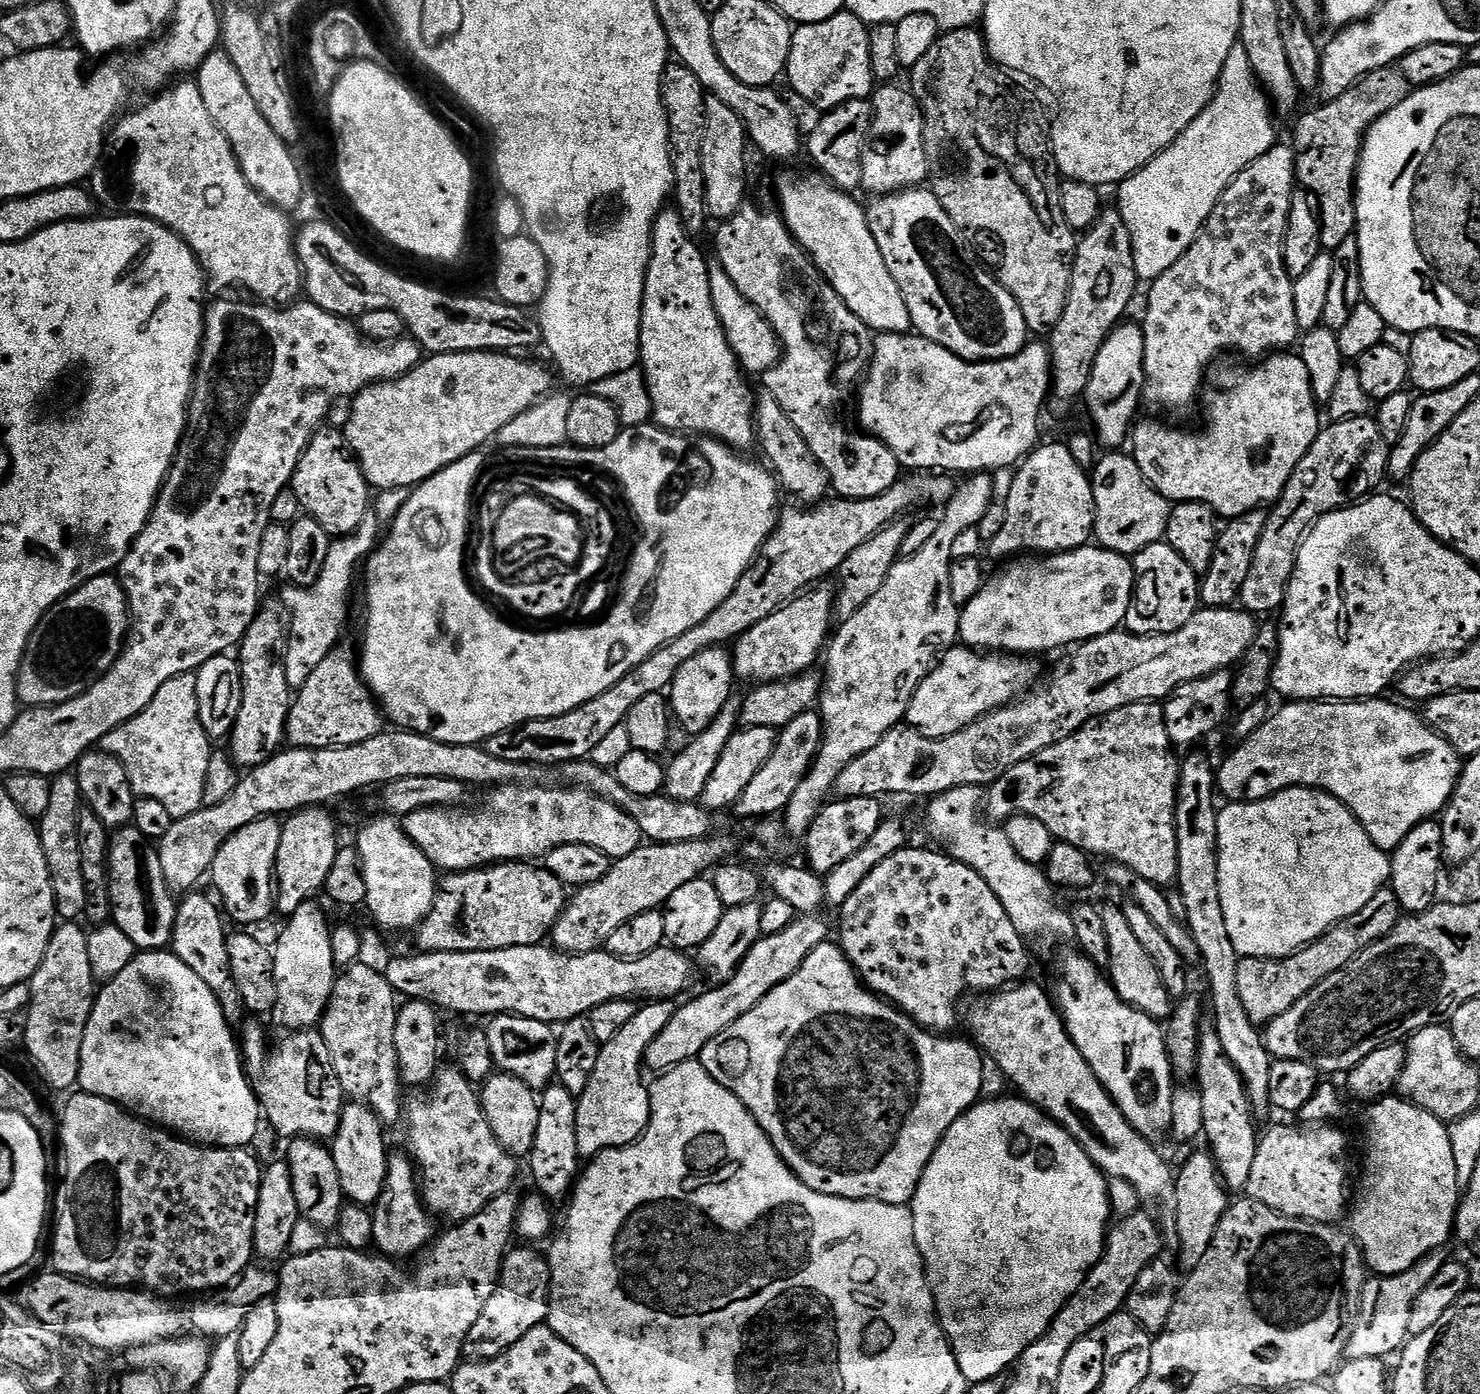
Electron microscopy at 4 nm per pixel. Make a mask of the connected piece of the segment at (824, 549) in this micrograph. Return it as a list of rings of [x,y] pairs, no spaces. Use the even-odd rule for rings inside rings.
[[[904,474],[894,482],[894,486],[890,486],[890,490],[882,490],[882,494],[874,498],[861,498],[860,500],[832,498],[813,508],[792,506],[796,508],[788,508],[785,512],[783,509],[779,513],[776,529],[772,531],[768,541],[760,549],[760,554],[755,562],[746,570],[746,574],[742,574],[742,578],[738,582],[738,586],[734,586],[730,598],[726,598],[726,602],[722,602],[722,606],[718,606],[718,610],[714,610],[714,614],[710,614],[710,618],[706,618],[706,622],[698,622],[698,626],[694,626],[694,630],[686,630],[686,634],[678,634],[678,638],[674,638],[666,646],[654,650],[654,654],[650,654],[650,658],[646,658],[638,666],[634,666],[634,670],[630,670],[622,679],[614,682],[614,686],[610,690],[598,694],[598,698],[594,698],[566,714],[558,714],[554,718],[545,720],[528,720],[525,724],[518,724],[510,730],[502,730],[502,734],[494,734],[482,745],[486,754],[490,754],[493,758],[502,758],[505,762],[543,764],[545,766],[569,764],[572,760],[589,759],[593,755],[591,752],[615,728],[619,729],[623,725],[624,721],[628,719],[630,710],[634,710],[636,703],[642,702],[642,698],[646,698],[646,694],[667,693],[672,687],[678,670],[682,670],[682,666],[686,666],[686,662],[690,662],[690,658],[694,658],[694,654],[702,654],[702,650],[731,645],[739,640],[742,634],[746,634],[754,626],[758,626],[758,622],[770,618],[770,614],[774,614],[778,609],[784,607],[789,600],[795,600],[805,590],[827,581],[824,579],[831,572],[832,575],[839,573],[842,562],[846,562],[846,558],[850,558],[850,554],[854,554],[854,550],[858,550],[858,546],[862,546],[870,538],[874,538],[874,534],[881,532],[888,524],[895,524],[904,518],[911,508],[924,508],[927,504],[937,504],[937,506],[947,504],[954,493],[952,480],[953,477],[948,474]]]

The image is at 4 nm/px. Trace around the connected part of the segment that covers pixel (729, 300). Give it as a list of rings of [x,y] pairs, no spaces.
[[[711,261],[708,266],[711,297],[714,299],[715,312],[723,324],[731,348],[734,349],[740,365],[747,373],[764,375],[779,364],[783,356],[783,345],[777,338],[776,331],[748,299],[734,286],[719,261]]]

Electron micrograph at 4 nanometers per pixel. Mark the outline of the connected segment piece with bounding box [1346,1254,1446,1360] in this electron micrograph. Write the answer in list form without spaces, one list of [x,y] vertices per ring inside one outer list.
[[[1433,1254],[1425,1256],[1424,1259],[1419,1260],[1413,1268],[1406,1270],[1405,1272],[1400,1272],[1397,1276],[1369,1279],[1364,1285],[1364,1293],[1360,1296],[1360,1313],[1356,1319],[1354,1334],[1348,1339],[1348,1346],[1346,1349],[1347,1359],[1388,1358],[1388,1355],[1390,1355],[1391,1352],[1393,1352],[1393,1354],[1399,1353],[1410,1339],[1408,1335],[1410,1310],[1414,1306],[1418,1294],[1422,1294],[1422,1290],[1426,1290],[1426,1286],[1434,1278],[1434,1274],[1438,1274],[1438,1270],[1445,1262],[1445,1257],[1440,1257],[1440,1254]]]

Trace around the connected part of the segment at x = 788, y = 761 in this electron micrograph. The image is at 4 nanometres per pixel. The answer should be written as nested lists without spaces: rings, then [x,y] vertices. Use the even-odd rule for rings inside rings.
[[[816,710],[798,714],[794,722],[779,729],[774,750],[770,758],[766,758],[766,766],[762,766],[762,770],[754,774],[750,786],[746,786],[742,798],[738,798],[738,802],[734,805],[734,812],[740,816],[756,816],[755,818],[779,817],[790,802],[790,798],[794,798],[794,790],[798,790],[810,766],[816,762],[823,738],[824,721],[820,719],[819,711]]]

